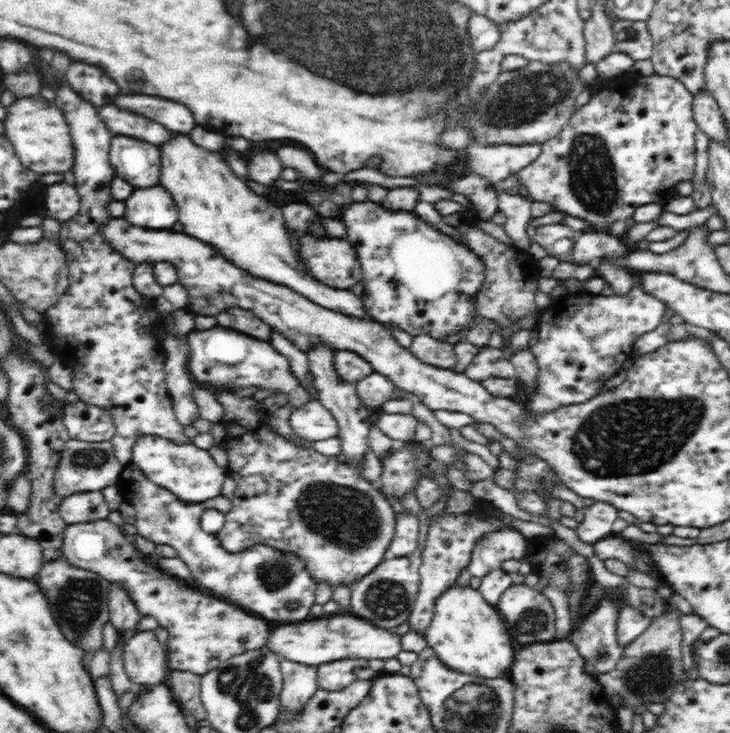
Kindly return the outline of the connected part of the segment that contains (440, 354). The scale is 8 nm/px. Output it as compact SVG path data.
M427 334L414 336L409 350L424 364L436 366L436 368L456 366L456 353L454 353L453 344L446 341L441 342Z

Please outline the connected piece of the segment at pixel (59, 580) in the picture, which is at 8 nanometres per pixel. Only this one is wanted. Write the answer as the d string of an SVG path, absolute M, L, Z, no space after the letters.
M64 556L50 563L45 562L38 580L39 588L51 601L52 612L64 637L82 651L100 650L104 644L102 632L109 623L107 580L99 574L72 566Z

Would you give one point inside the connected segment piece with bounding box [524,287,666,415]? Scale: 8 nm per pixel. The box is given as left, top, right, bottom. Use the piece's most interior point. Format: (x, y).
(583, 339)

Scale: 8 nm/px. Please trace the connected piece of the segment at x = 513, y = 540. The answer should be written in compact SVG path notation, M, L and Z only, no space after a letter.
M512 528L489 533L473 548L468 566L469 574L472 577L484 578L494 570L501 569L505 561L522 560L528 541L518 530L512 531Z

